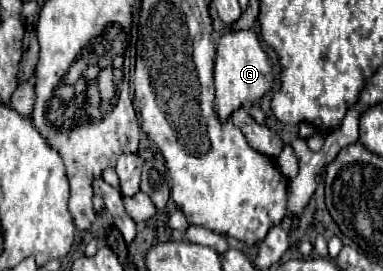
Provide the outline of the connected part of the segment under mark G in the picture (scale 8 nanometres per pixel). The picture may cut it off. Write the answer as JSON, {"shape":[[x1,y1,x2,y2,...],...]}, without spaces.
{"shape":[[233,30,225,32,217,44,215,58,215,108,221,120,229,118,229,112,261,100,273,86,273,64,263,50,257,34,253,30]]}

